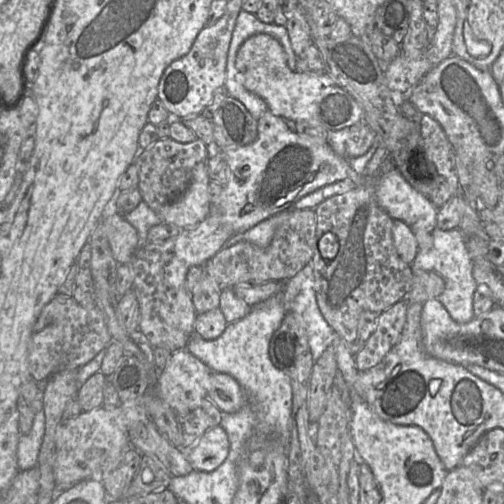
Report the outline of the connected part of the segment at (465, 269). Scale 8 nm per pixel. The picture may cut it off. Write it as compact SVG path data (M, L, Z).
M436 227L431 235L433 246L428 252L419 252L412 262L414 271L433 271L445 280L445 289L437 298L446 308L451 318L460 324L470 322L475 318L473 310L473 296L477 290L477 283L473 277L474 261L472 260L466 237L461 229L441 230Z

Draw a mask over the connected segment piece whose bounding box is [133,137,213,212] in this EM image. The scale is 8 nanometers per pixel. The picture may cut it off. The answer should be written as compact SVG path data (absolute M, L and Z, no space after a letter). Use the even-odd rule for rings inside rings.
M166 137L146 149L140 149L133 163L139 175L138 189L142 201L154 212L158 212L163 206L176 200L189 187L194 167L210 157L212 147L198 138L189 143L181 143Z

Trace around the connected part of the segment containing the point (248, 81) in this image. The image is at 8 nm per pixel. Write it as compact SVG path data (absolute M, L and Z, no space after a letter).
M259 33L250 36L240 46L236 68L243 76L243 86L261 97L268 111L288 121L308 121L320 124L327 130L349 128L363 120L361 105L327 72L292 71L280 42L274 37Z

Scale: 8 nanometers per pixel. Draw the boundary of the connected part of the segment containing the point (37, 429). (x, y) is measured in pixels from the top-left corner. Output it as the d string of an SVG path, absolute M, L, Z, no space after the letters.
M43 410L36 411L32 428L28 434L21 435L17 447L17 461L20 471L29 470L38 464L38 456L45 432Z

